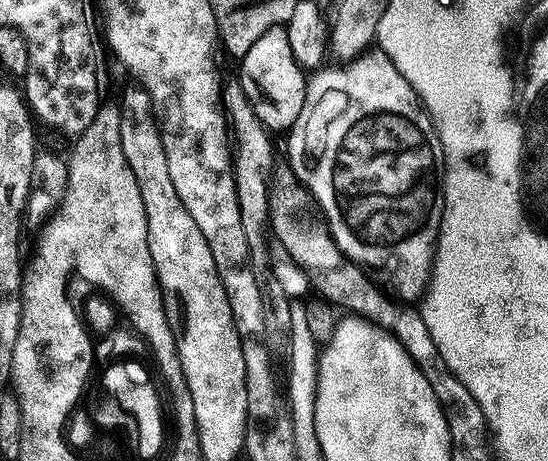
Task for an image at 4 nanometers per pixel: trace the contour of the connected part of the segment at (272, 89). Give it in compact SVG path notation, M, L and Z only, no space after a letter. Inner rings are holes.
M275 21L271 23L255 40L254 45L242 58L240 71L242 83L250 92L259 114L269 124L277 123L277 128L287 128L294 121L298 113L298 101L302 101L304 88L305 62L294 49L294 41L288 32L288 21Z

